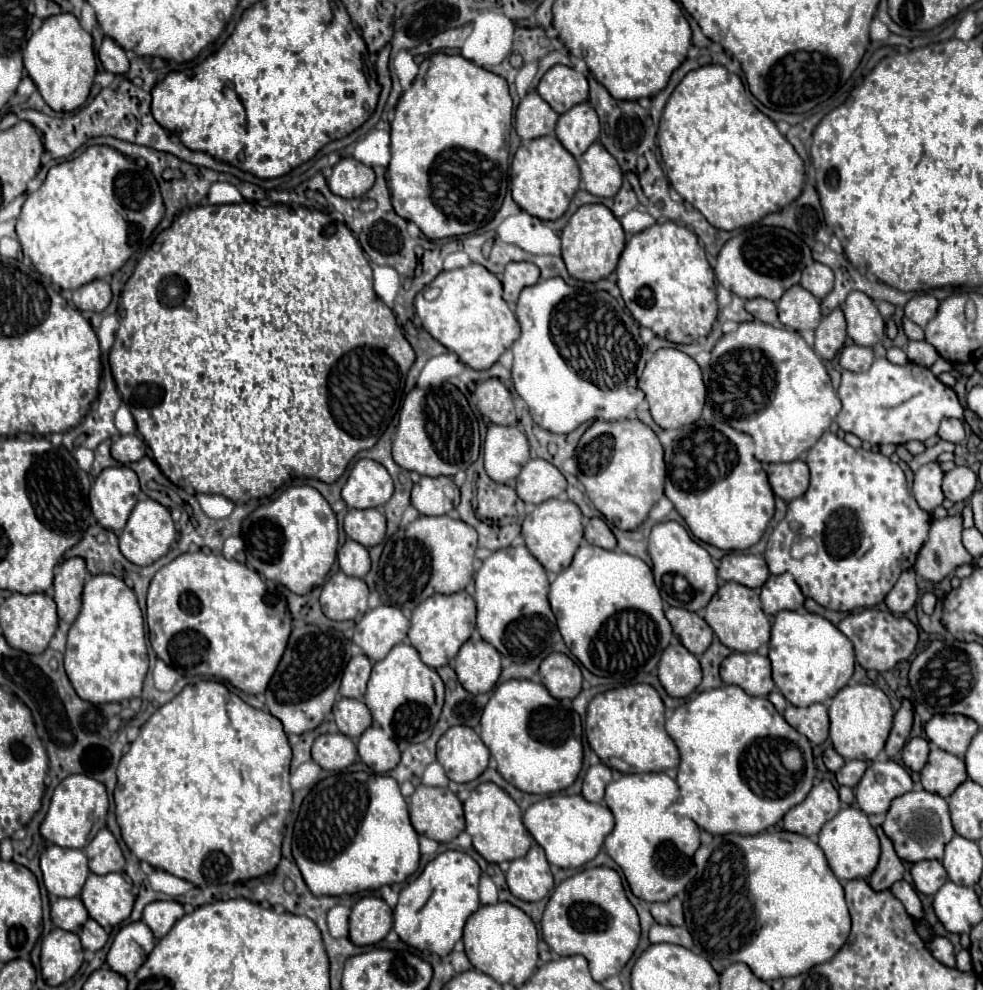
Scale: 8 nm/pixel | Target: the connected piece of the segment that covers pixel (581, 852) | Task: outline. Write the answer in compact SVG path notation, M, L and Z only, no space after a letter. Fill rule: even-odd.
M555 794L531 804L523 814L523 824L535 842L543 846L549 864L559 868L579 868L599 854L605 836L613 830L613 814L607 806L587 802L583 796Z

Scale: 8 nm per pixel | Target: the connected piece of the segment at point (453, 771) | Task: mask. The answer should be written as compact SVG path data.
M469 726L449 728L437 742L437 760L453 782L479 778L489 764L489 750Z

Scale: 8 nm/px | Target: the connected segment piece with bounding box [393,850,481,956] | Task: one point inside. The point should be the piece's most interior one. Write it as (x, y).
(436, 927)

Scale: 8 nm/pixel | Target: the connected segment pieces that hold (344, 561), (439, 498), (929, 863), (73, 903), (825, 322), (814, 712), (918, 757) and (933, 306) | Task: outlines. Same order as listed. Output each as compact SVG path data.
M347 540L341 546L341 550L337 552L337 560L339 560L341 570L353 578L365 578L365 574L371 568L371 558L369 558L367 548L355 540Z
M421 476L421 480L413 486L411 492L411 504L417 508L423 516L441 516L453 510L453 500L449 500L443 492L443 488L451 482L447 476L429 478Z
M923 860L923 862L913 864L911 878L913 878L913 886L915 886L917 892L921 892L921 894L935 894L939 890L939 886L945 884L947 872L945 872L941 862L937 862L937 860Z
M59 898L51 904L51 920L57 928L67 932L79 932L83 922L87 922L89 914L81 902L81 898Z
M833 310L815 328L815 344L813 344L813 350L823 360L833 360L839 354L839 350L843 348L845 340L847 340L847 334L845 334L845 318L843 318L843 312L841 310Z
M789 704L783 716L795 730L807 736L813 744L825 742L829 732L829 716L823 704L811 704L807 708L797 708Z
M911 738L903 748L903 764L913 772L921 772L921 768L927 762L927 754L929 742L925 738Z
M919 294L919 296L913 296L907 306L905 306L905 316L909 320L913 320L915 324L919 324L921 328L927 326L927 322L937 314L937 308L939 308L939 302L935 296L929 296L929 294Z

